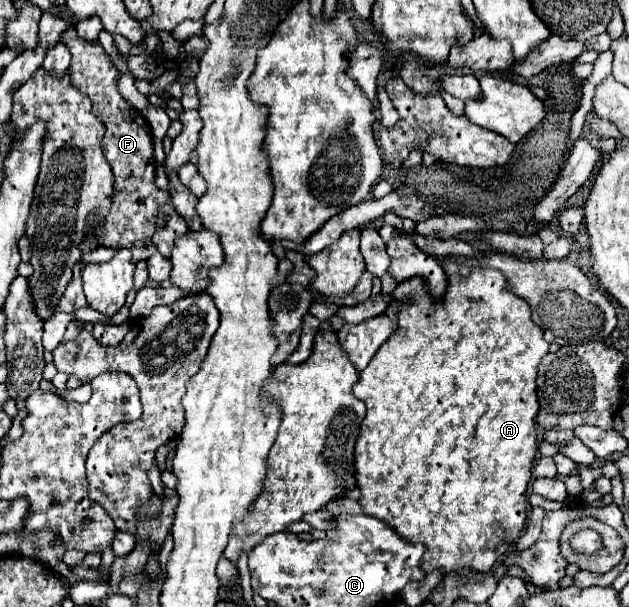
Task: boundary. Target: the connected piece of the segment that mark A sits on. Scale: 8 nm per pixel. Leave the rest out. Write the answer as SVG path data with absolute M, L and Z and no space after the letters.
M443 262L443 268L449 276L449 288L443 296L443 300L437 304L431 296L427 296L427 288L421 284L421 280L407 280L397 284L391 298L395 302L389 304L385 316L391 316L397 320L395 334L379 348L379 354L373 356L369 366L361 372L359 382L353 384L353 394L361 398L367 406L365 420L361 424L361 434L355 442L355 480L357 488L361 490L359 504L363 506L363 512L367 516L373 516L377 520L387 522L401 538L407 542L421 542L427 552L421 558L423 572L429 574L433 570L441 570L441 576L457 574L457 572L489 572L493 564L509 550L509 546L515 544L515 540L521 536L525 520L527 520L527 490L531 484L531 468L533 460L537 456L537 428L535 428L535 416L539 412L537 392L535 392L535 378L537 378L537 366L541 358L547 354L549 344L543 338L543 330L531 320L531 310L527 302L517 298L505 288L505 278L499 270L489 268L477 268L467 278L457 274L455 262Z

